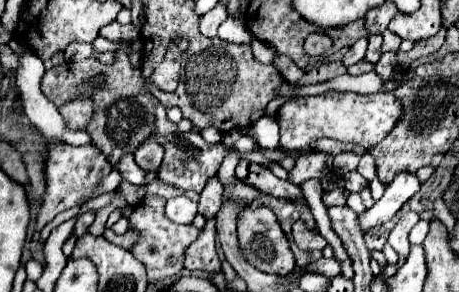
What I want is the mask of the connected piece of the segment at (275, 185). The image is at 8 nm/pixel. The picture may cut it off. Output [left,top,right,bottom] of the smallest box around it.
[236,159,308,207]

